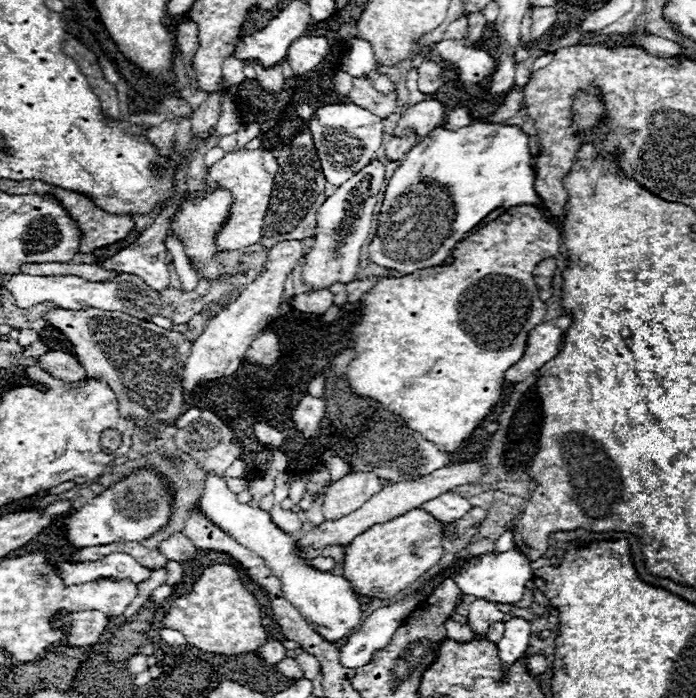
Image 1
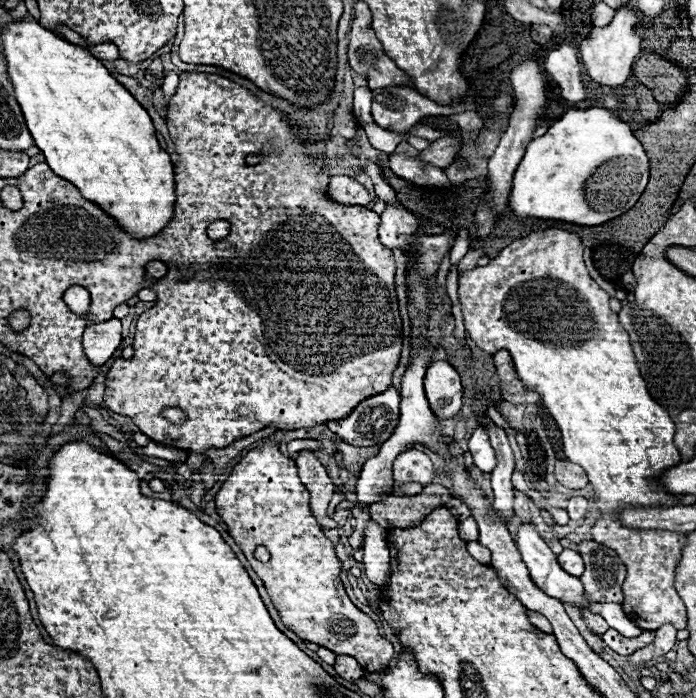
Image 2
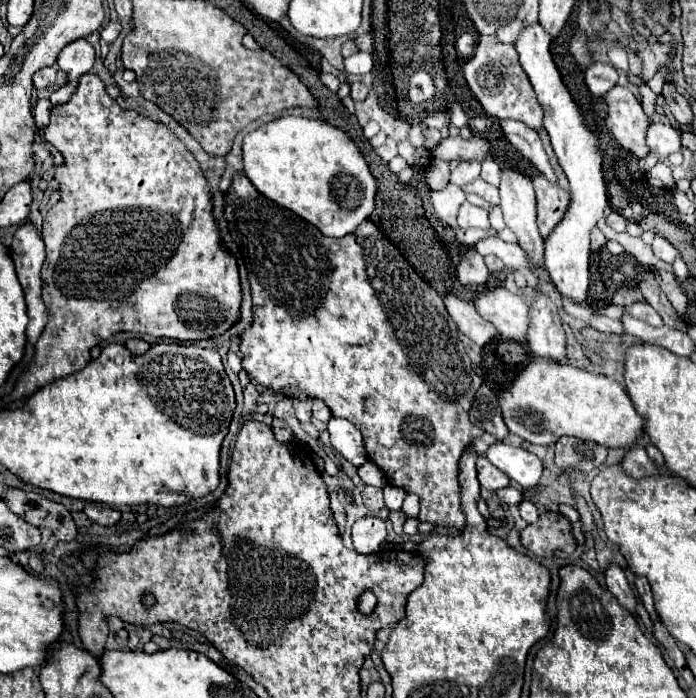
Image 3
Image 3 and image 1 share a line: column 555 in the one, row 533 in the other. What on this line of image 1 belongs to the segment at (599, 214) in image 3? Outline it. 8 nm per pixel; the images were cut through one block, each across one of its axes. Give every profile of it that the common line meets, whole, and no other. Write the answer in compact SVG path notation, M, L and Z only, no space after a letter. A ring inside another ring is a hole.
M154 470L150 472L138 472L132 474L116 484L112 484L106 492L100 496L88 500L86 506L64 518L64 534L68 544L76 548L86 546L100 546L100 544L112 544L112 542L128 542L128 540L144 540L146 536L154 534L158 528L162 528L172 514L170 508L170 494L166 486L160 482ZM206 476L200 508L214 524L218 524L224 532L232 534L236 542L260 554L268 562L272 572L282 580L284 596L290 600L290 604L294 604L300 610L304 620L308 620L310 628L320 632L320 636L332 642L340 642L362 624L360 602L358 596L352 592L348 580L340 574L320 572L306 566L306 554L294 552L294 538L282 532L280 528L276 528L268 512L260 508L252 508L248 504L240 504L236 500L236 494L226 488L220 476Z

